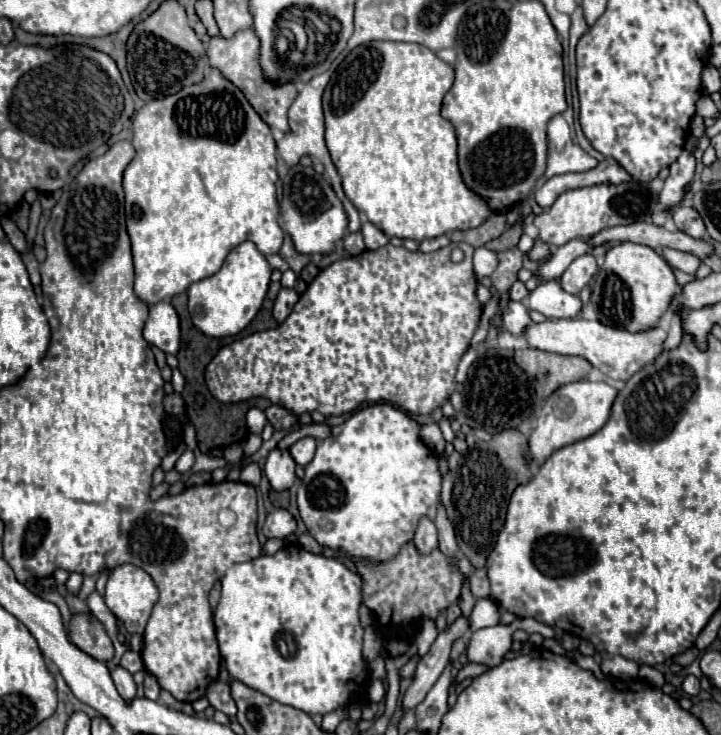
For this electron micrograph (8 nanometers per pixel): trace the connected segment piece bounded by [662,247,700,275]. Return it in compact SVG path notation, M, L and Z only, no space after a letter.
M664 247L664 249L662 249L662 255L664 255L664 259L666 259L672 267L676 267L676 269L688 273L688 275L694 275L696 269L698 269L698 265L700 265L700 259L698 259L696 255L692 255L692 253L682 253L682 251Z

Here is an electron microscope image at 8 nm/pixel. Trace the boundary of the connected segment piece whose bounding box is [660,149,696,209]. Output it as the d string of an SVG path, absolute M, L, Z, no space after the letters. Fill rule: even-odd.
M686 149L670 165L670 177L664 181L664 189L660 193L660 205L664 209L672 209L682 201L688 185L694 179L694 165L696 165L694 155L690 151L686 151Z

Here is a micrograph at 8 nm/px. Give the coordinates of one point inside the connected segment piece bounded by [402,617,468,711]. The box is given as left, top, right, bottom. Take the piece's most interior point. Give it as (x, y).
(429, 669)

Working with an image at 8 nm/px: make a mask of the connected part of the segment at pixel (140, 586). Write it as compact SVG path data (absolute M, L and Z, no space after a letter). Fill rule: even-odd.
M120 565L120 567L112 569L110 575L108 575L108 585L106 585L104 599L106 599L108 609L114 613L116 619L122 621L124 629L130 635L142 635L144 627L146 627L146 621L152 613L152 607L158 601L158 589L156 589L152 577L146 571L142 571L140 567Z

